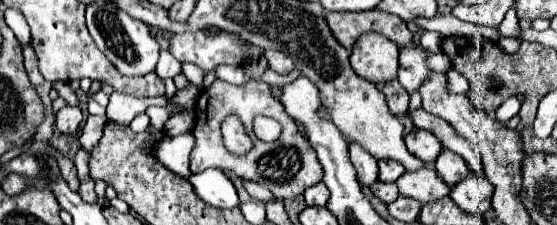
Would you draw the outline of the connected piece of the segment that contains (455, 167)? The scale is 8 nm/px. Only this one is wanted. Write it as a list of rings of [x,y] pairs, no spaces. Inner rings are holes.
[[[443,149],[443,151],[439,153],[439,157],[437,157],[437,161],[435,161],[435,169],[437,169],[437,173],[441,175],[441,179],[443,179],[449,187],[453,187],[453,185],[459,183],[461,179],[465,179],[467,173],[469,173],[467,163],[465,163],[457,153],[453,153],[453,151],[449,151],[449,149]]]

